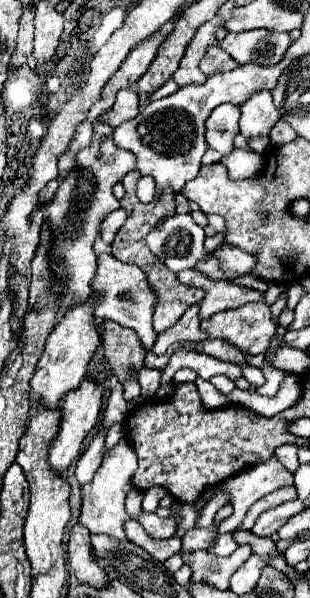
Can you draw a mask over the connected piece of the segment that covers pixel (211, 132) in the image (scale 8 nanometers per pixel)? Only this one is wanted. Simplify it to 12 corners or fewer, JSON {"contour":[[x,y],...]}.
{"contour":[[222,104],[206,120],[206,142],[216,146],[239,133],[238,106]]}

